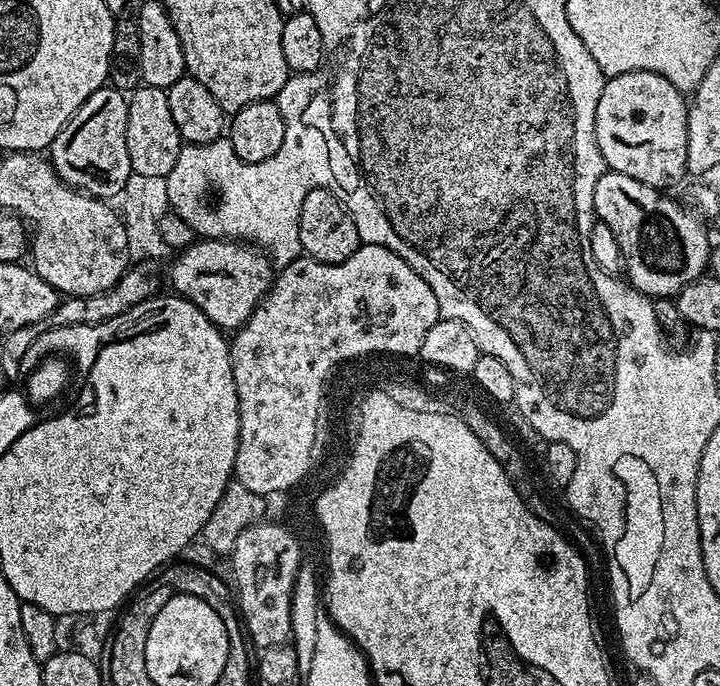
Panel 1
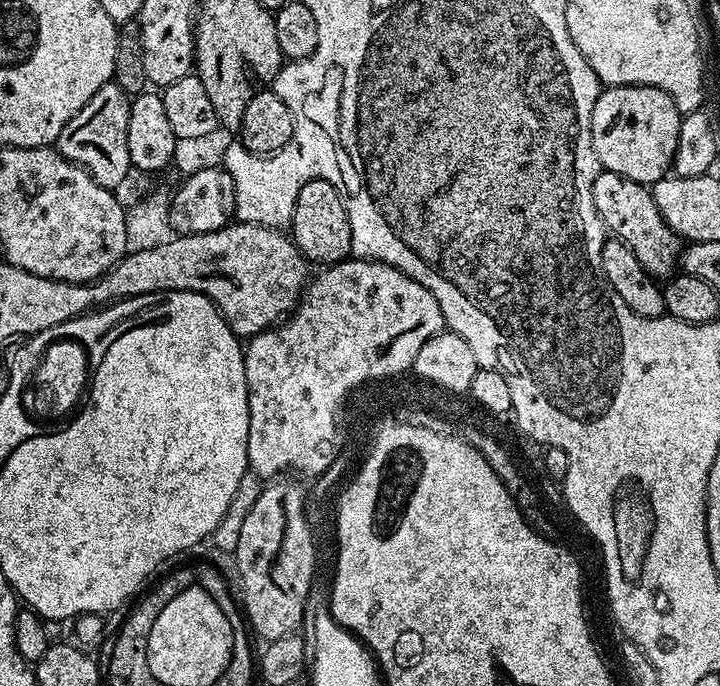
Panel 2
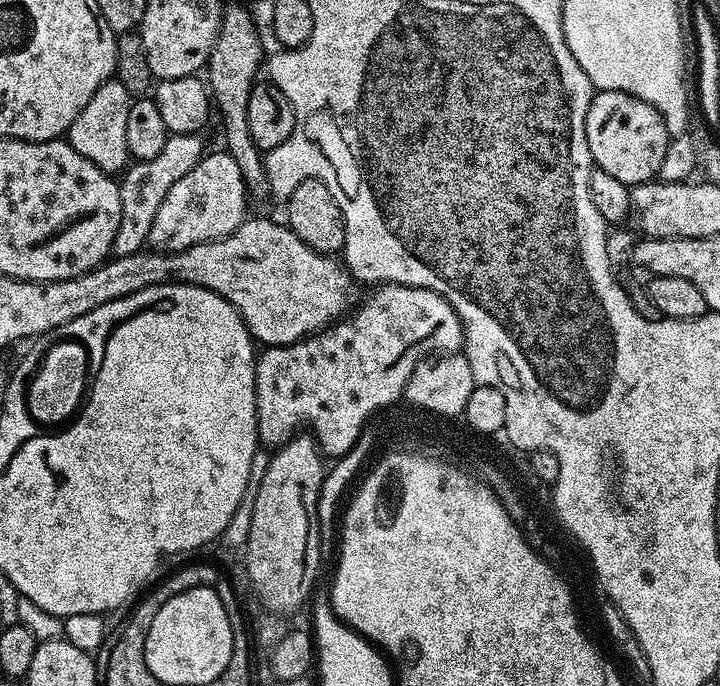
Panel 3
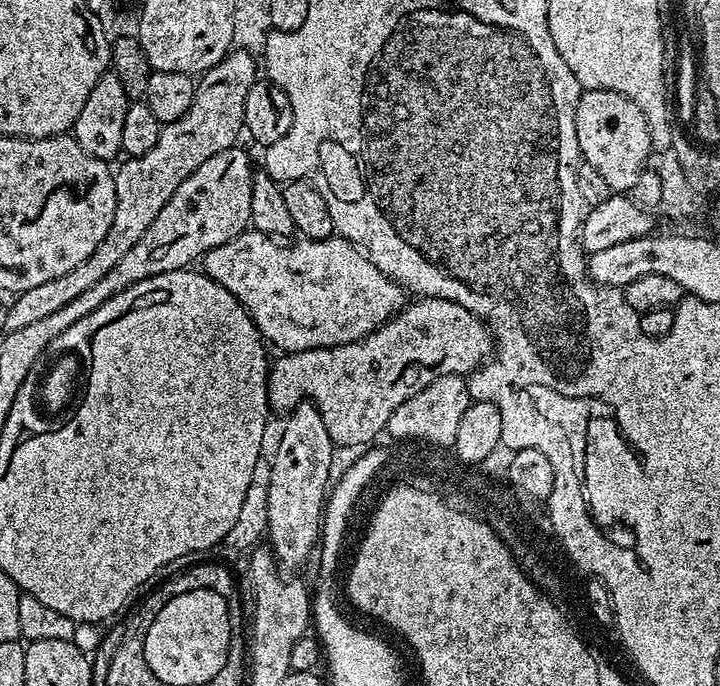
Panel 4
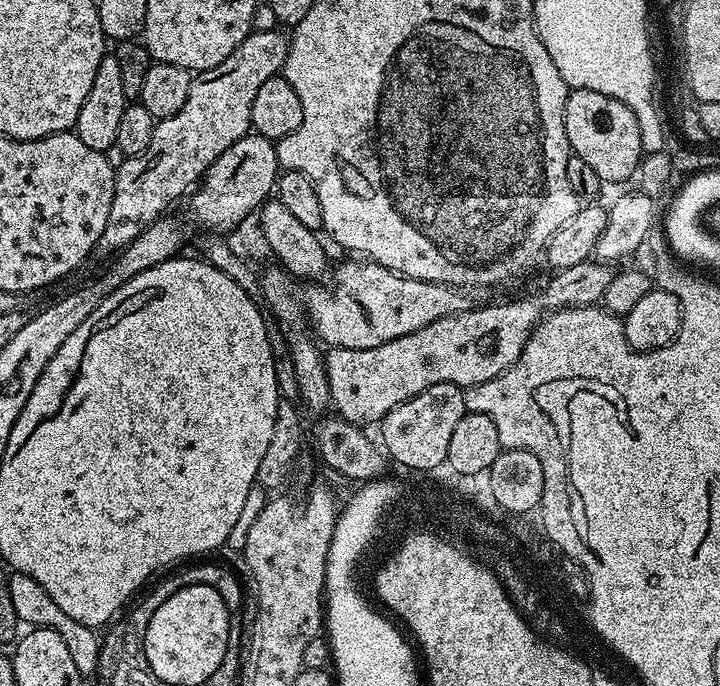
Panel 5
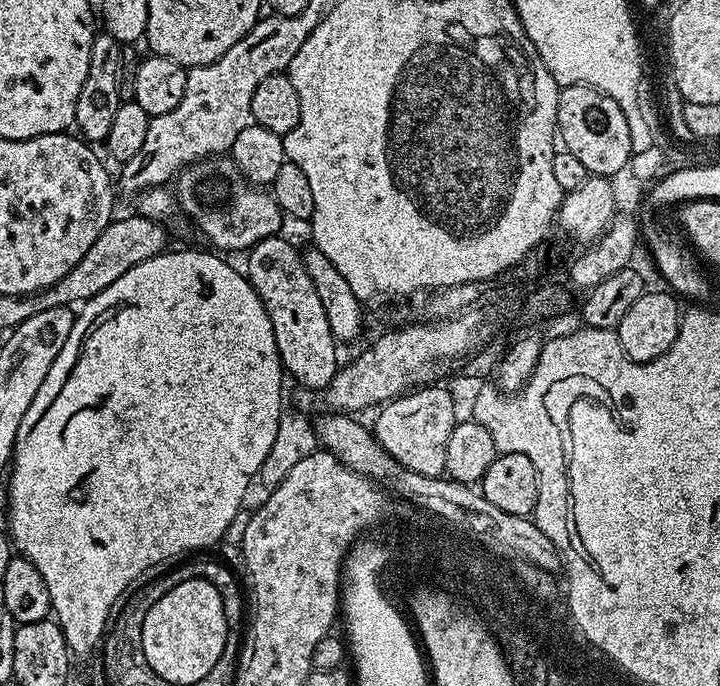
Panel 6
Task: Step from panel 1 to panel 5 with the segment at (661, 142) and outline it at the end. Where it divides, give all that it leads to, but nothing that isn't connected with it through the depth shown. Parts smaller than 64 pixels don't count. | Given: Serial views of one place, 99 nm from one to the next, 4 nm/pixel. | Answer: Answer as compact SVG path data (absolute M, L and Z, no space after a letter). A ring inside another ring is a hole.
M577 88L569 91L566 110L564 111L564 125L566 126L566 138L568 147L582 162L586 162L598 174L601 182L607 185L620 184L637 175L642 161L642 149L640 147L640 131L634 114L625 104L610 98L606 92L595 92L594 90L582 90Z

